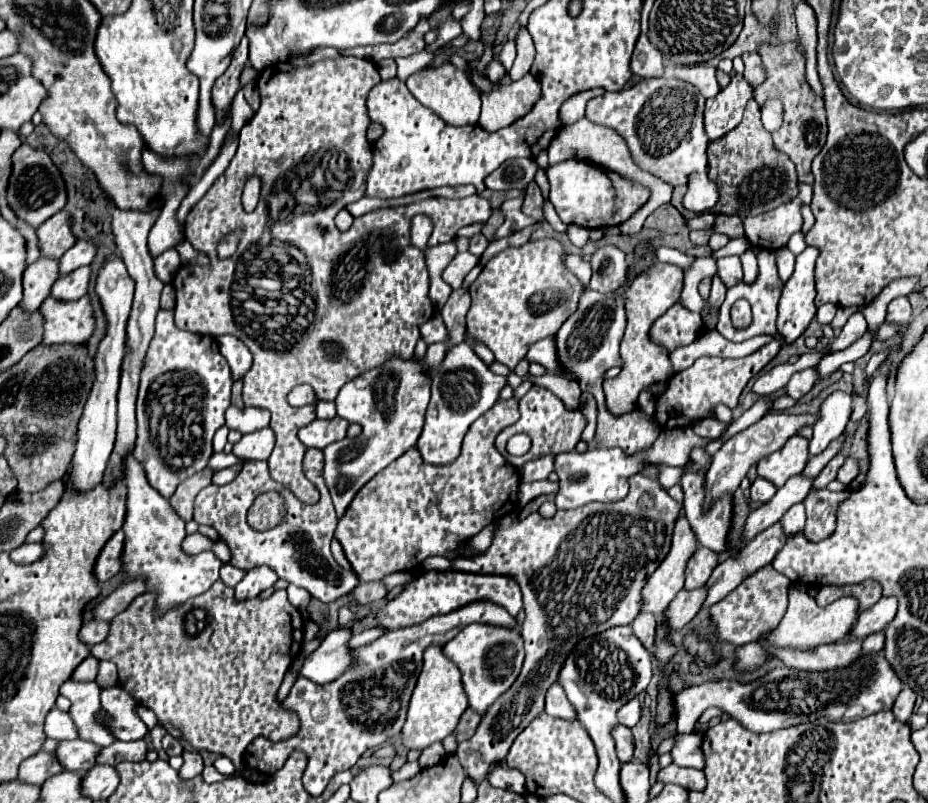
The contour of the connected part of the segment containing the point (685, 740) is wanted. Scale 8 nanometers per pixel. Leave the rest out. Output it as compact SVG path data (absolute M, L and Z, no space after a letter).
M676 734L674 748L670 750L672 762L678 766L704 768L704 756L702 756L700 744L702 744L700 734Z

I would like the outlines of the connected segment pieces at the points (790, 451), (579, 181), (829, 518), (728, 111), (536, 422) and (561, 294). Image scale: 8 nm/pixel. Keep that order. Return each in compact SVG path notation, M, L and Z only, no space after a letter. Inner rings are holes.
M802 436L788 438L782 450L772 452L768 458L758 462L758 476L770 480L776 488L780 488L788 478L798 476L808 460L808 440Z
M566 160L550 166L546 172L550 179L550 202L554 204L560 220L564 224L578 224L584 228L598 226L618 226L634 210L638 210L648 200L648 190L620 178L616 172L610 172L602 166L582 160ZM570 176L570 178L568 178ZM561 177L566 180L560 180ZM560 182L566 182L566 186Z
M810 490L804 498L806 506L806 538L812 542L818 542L826 538L834 530L834 512L836 506L846 500L850 492L830 492L830 490Z
M732 78L714 98L706 100L704 128L710 140L718 140L736 128L742 120L746 102L752 98L752 88L744 78Z
M532 386L532 388L528 390L528 394L522 396L522 398L526 398L524 404L522 404L522 406L526 408L526 412L524 412L524 408L520 408L520 420L518 420L516 424L508 426L506 430L502 430L502 434L498 434L498 438L496 438L496 448L500 450L500 454L502 454L512 466L522 466L522 464L526 464L526 462L530 462L530 460L534 460L534 458L542 458L542 456L546 456L546 454L572 452L574 446L576 446L578 440L580 440L582 430L586 428L586 416L584 416L580 410L568 410L568 408L564 406L564 402L562 402L556 394L552 394L548 388L542 388L542 386ZM520 432L524 432L524 434L530 436L532 448L530 448L524 456L512 456L512 454L506 452L506 442L508 442L510 436L520 434Z
M552 238L526 242L520 248L506 248L486 262L470 286L472 306L466 316L466 330L484 342L496 360L510 370L516 368L534 342L554 334L578 306L582 282L562 264L564 254L560 242Z

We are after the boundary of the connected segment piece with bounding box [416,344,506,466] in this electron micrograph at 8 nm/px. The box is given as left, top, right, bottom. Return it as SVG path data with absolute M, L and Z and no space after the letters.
M456 344L448 348L440 368L432 374L432 398L426 410L422 436L416 444L422 458L434 466L446 466L454 462L462 450L462 438L470 425L490 410L492 402L496 400L494 394L500 394L504 386L506 378L490 372L468 344Z

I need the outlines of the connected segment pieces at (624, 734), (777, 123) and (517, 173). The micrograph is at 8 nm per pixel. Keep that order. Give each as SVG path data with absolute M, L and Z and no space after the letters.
M618 724L618 726L614 726L612 736L614 736L614 742L616 742L616 752L618 752L620 762L630 762L632 752L634 752L634 738L632 738L630 728Z
M770 100L762 106L762 124L770 134L780 130L780 126L782 126L782 104L778 100Z
M508 160L498 170L494 170L486 178L486 188L490 190L510 190L510 188L526 188L536 174L536 162L526 160Z

